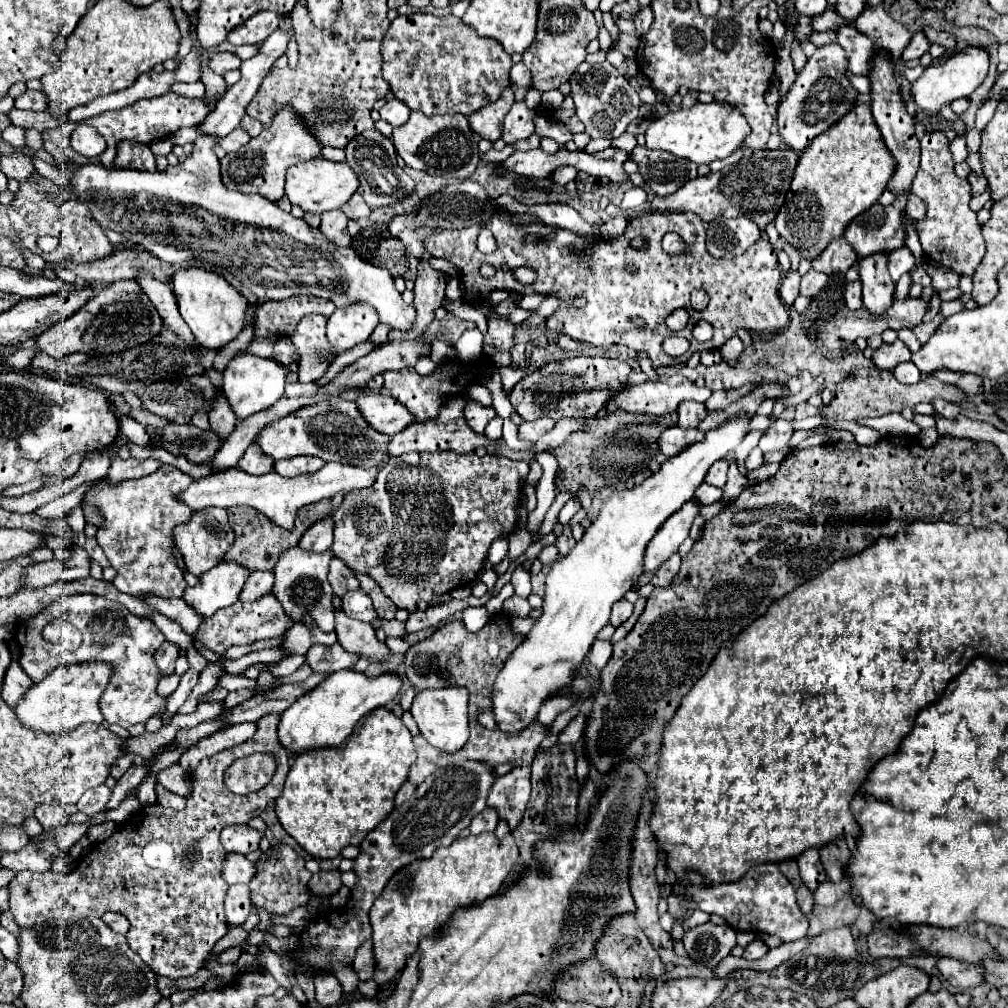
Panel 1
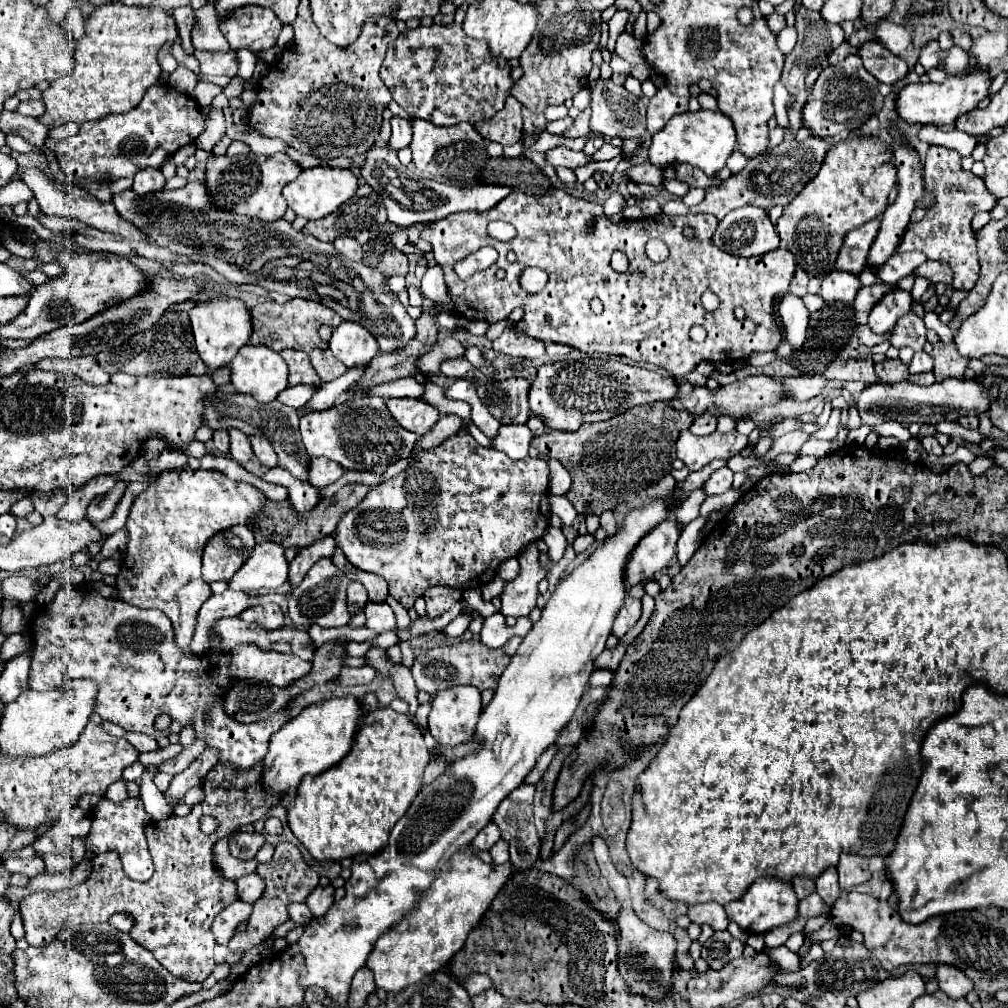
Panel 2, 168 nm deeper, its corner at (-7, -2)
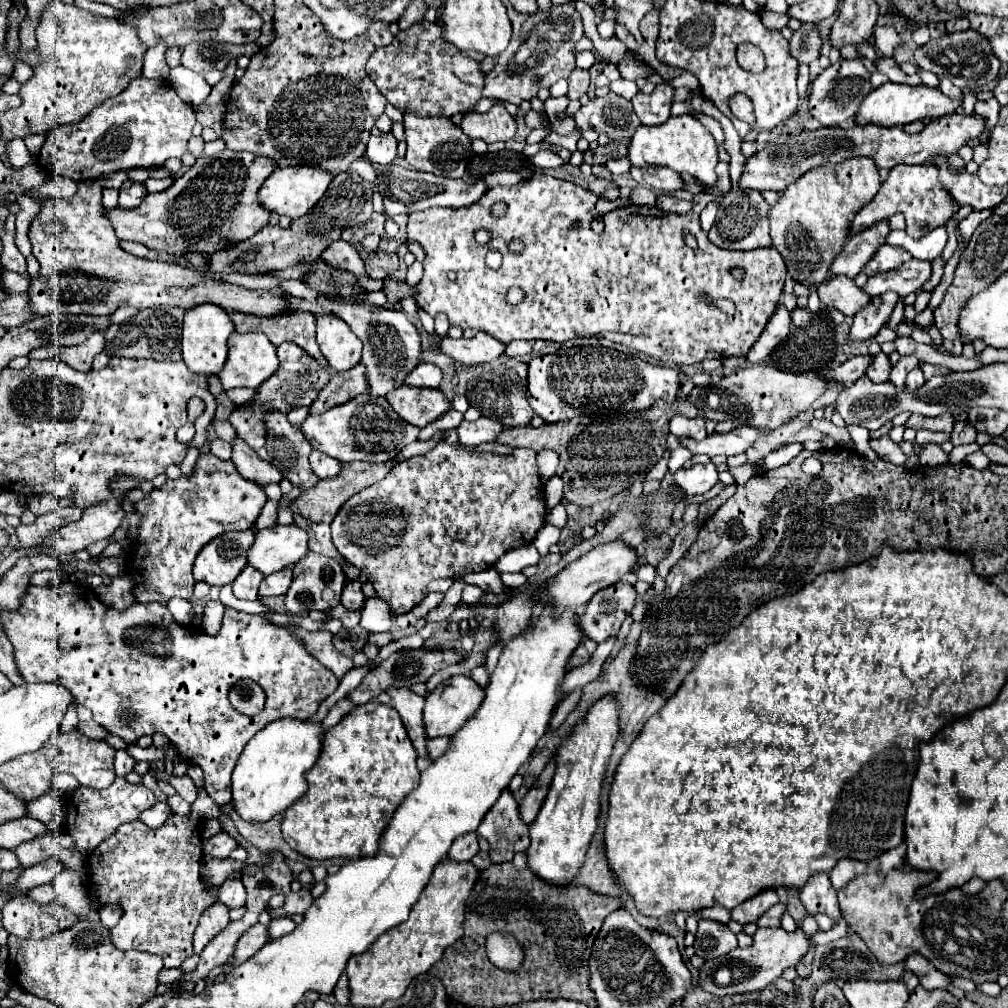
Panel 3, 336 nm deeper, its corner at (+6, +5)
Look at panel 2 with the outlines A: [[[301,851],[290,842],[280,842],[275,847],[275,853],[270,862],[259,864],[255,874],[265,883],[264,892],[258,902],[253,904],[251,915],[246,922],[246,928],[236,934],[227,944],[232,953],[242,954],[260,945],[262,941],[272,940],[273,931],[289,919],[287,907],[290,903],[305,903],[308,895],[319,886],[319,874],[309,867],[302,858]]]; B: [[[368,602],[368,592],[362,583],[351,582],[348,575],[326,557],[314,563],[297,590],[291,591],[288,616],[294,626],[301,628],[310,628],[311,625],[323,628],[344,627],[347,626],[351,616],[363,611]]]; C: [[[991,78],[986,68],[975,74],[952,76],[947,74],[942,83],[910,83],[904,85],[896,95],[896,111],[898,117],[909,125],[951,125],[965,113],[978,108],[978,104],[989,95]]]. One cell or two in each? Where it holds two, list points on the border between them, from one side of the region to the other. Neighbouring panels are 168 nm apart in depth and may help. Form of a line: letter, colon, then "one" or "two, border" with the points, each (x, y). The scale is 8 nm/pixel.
A: one
B: two, border (350, 581), (346, 589), (346, 606), (351, 615)
C: one

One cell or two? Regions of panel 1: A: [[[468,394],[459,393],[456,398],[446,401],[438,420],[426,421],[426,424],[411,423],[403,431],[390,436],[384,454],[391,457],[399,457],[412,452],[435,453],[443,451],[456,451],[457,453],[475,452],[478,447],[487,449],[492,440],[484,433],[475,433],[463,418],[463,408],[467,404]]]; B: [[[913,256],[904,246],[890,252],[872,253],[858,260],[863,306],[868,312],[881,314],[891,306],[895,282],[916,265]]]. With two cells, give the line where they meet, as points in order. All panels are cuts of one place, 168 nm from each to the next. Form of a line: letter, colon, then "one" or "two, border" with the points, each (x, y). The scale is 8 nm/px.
A: one
B: two, border (889, 252), (887, 272), (894, 282)

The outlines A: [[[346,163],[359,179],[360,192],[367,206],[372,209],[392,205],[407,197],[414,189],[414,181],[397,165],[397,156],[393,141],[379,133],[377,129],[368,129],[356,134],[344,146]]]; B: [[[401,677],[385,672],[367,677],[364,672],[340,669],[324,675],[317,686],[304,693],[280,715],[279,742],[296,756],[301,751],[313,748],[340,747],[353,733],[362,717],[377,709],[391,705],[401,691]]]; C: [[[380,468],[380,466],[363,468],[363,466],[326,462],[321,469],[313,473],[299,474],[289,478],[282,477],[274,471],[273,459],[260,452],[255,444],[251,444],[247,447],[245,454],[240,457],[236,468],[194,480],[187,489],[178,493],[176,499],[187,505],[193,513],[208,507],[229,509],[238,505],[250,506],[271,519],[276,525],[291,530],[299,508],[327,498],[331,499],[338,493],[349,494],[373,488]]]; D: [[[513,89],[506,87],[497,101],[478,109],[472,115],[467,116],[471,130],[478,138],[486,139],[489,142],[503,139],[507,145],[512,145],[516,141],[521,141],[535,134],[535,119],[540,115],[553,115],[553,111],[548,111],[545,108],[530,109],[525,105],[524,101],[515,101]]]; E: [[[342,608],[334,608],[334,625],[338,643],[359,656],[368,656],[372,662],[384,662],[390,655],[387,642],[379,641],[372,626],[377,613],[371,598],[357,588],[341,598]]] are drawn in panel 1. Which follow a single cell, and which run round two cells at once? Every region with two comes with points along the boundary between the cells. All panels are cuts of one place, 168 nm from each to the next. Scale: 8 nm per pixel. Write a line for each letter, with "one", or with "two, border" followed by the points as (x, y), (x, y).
A: one
B: one
C: two, border (236, 468), (238, 467), (244, 472), (251, 474), (263, 474), (271, 469), (273, 470)
D: two, border (515, 101), (503, 117), (500, 138)
E: two, border (342, 608), (349, 617), (371, 624)

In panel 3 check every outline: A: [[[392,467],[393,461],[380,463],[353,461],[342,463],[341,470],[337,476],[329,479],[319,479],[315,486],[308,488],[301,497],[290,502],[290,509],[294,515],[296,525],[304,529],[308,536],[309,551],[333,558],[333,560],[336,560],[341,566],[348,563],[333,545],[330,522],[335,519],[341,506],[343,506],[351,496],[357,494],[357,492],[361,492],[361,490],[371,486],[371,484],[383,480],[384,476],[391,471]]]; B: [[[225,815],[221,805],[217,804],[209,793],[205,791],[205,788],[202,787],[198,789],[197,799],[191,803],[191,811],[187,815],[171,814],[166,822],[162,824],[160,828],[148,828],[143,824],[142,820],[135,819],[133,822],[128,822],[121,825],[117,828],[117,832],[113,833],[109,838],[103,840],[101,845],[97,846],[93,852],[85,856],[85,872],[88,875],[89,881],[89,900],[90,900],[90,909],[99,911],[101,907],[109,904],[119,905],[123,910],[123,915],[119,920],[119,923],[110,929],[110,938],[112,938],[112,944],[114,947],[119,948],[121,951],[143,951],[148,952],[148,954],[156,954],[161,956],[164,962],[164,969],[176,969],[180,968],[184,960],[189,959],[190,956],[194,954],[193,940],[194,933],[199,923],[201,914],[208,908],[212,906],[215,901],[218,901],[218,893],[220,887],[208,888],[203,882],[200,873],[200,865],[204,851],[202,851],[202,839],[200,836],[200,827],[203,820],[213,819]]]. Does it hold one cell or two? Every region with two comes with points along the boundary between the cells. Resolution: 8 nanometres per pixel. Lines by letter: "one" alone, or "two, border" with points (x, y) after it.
A: two, border (293, 514), (298, 512), (308, 520), (329, 524)
B: one

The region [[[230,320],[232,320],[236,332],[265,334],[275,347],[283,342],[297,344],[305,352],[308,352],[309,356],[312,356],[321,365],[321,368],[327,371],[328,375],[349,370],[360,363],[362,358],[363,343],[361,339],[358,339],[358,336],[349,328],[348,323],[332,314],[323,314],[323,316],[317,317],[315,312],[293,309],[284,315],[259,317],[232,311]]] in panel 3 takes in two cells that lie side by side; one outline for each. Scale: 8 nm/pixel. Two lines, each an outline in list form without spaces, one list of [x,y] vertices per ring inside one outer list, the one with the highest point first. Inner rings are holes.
[[[293,309],[287,314],[271,317],[246,315],[235,311],[230,313],[230,320],[236,332],[265,334],[275,347],[283,342],[293,342],[308,352],[309,356],[312,356],[328,375],[333,375],[333,369],[328,360],[323,357],[316,342],[317,318],[315,312],[301,309]]]
[[[323,314],[317,318],[316,342],[334,373],[360,363],[363,343],[338,316]]]

